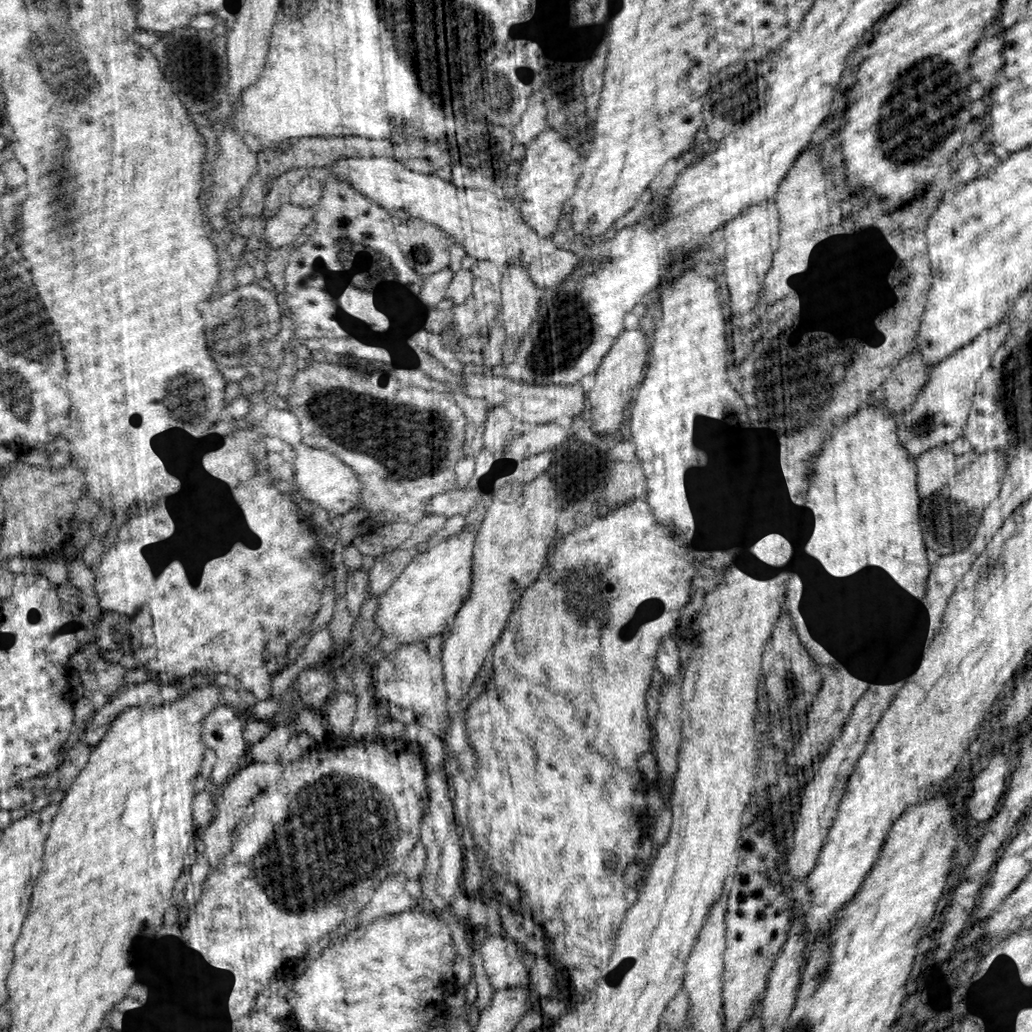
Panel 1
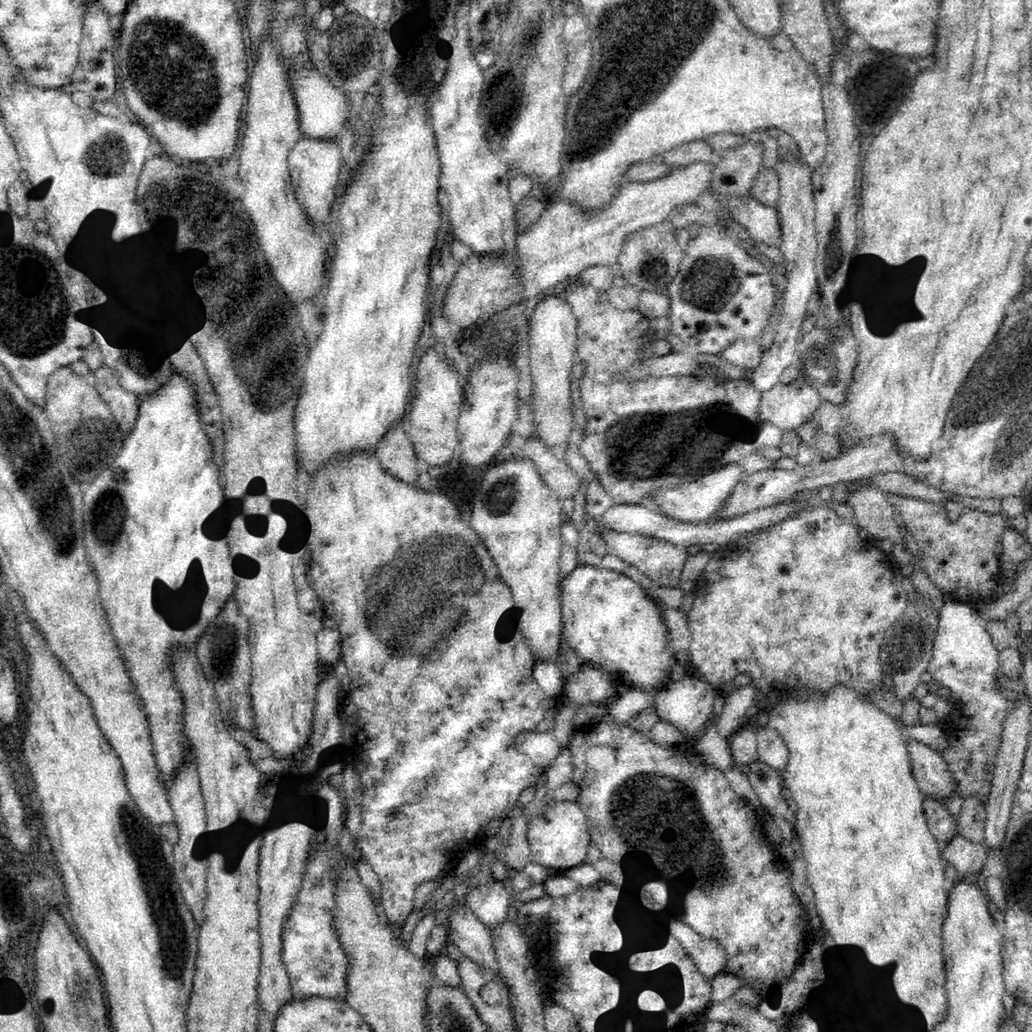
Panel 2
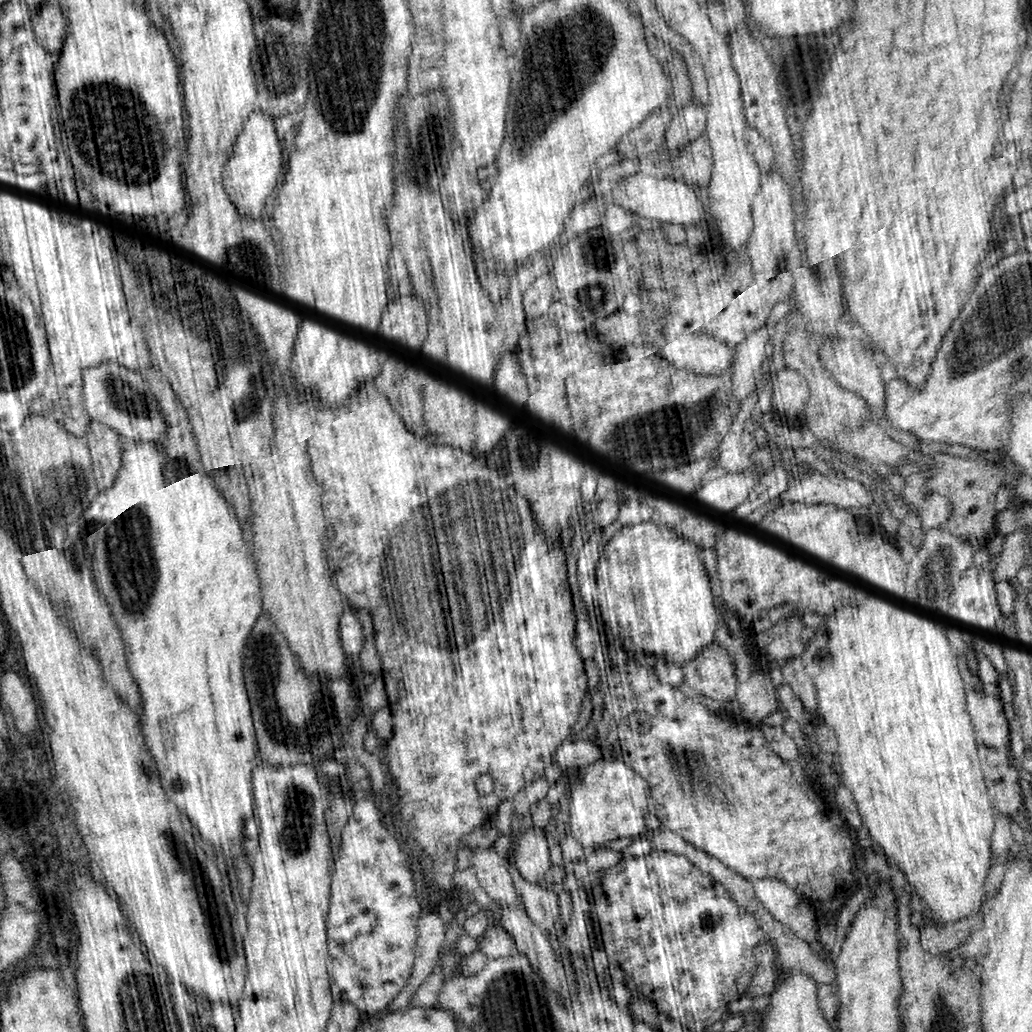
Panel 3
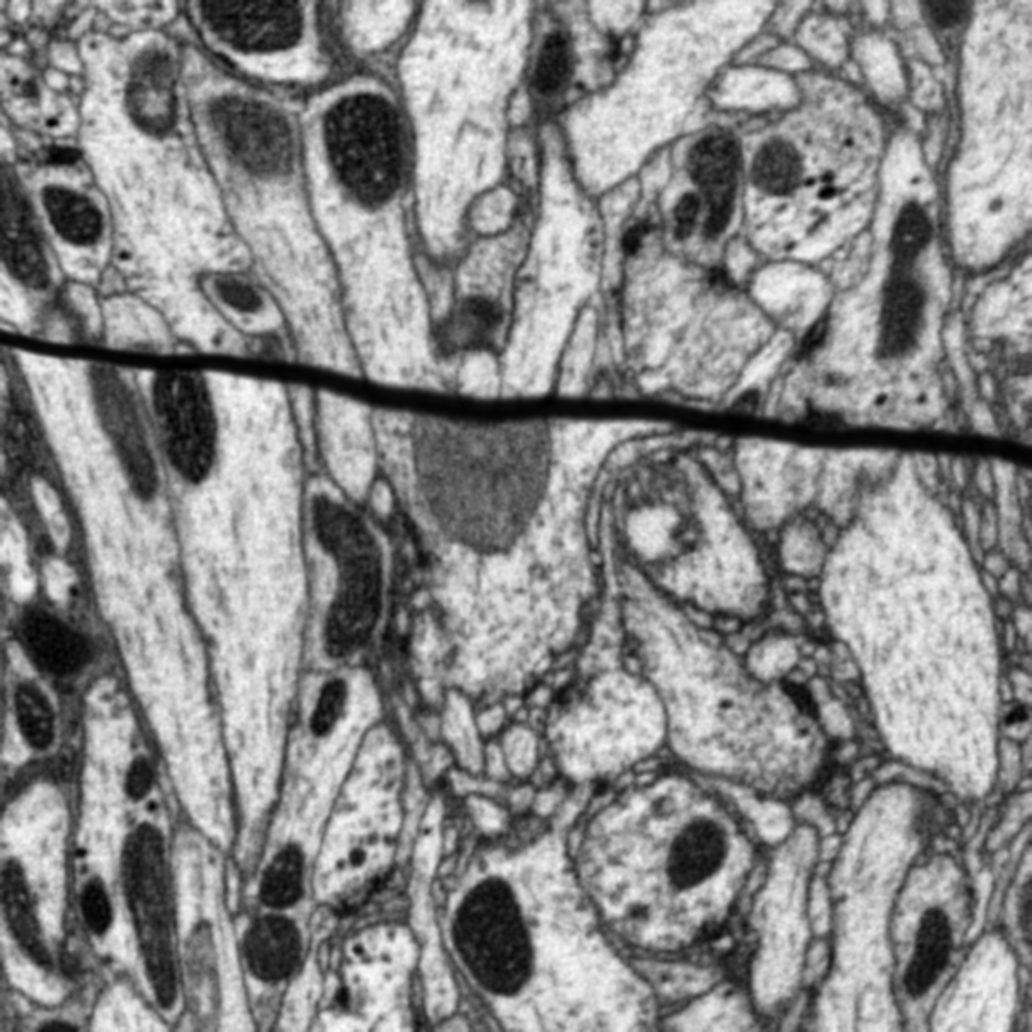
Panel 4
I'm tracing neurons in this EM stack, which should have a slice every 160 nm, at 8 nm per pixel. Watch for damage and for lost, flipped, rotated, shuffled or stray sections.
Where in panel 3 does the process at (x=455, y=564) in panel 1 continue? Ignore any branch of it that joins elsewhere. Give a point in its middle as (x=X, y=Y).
(x=650, y=587)

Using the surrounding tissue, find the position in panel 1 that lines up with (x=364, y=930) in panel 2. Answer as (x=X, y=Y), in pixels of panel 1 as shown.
(x=627, y=993)

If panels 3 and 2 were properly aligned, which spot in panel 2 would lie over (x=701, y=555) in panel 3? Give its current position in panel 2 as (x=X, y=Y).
(x=672, y=608)

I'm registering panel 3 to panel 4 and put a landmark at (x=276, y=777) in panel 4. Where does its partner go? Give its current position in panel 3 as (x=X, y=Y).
(x=262, y=899)

